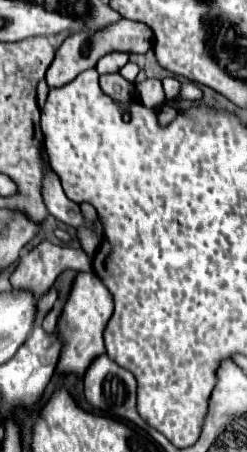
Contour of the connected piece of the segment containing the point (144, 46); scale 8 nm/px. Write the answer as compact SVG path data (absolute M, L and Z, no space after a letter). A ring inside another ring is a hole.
M121 19L117 23L113 23L111 27L105 27L103 31L81 31L81 33L75 33L71 37L67 37L63 41L63 45L57 49L55 53L55 59L45 75L45 81L47 85L53 89L53 87L63 87L65 83L71 83L79 73L87 71L89 67L95 67L97 61L107 55L109 51L125 51L125 53L147 53L151 49L151 43L153 43L153 33L149 31L147 25L143 23L135 23L135 21L129 21L129 19Z

